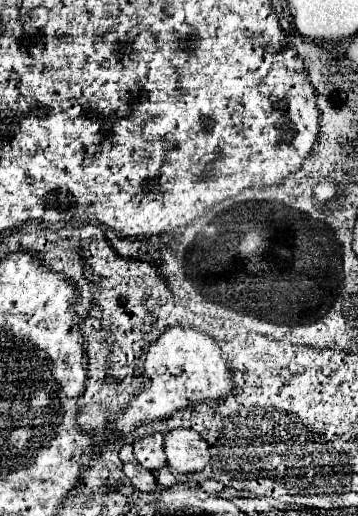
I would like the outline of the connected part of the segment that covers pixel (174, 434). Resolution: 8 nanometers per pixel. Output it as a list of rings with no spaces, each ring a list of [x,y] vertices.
[[[172,429],[164,435],[168,465],[178,473],[196,473],[210,463],[208,443],[192,429]]]

